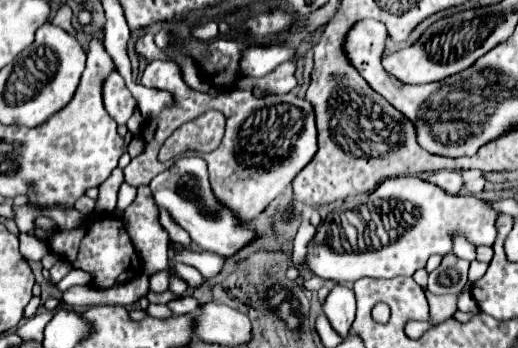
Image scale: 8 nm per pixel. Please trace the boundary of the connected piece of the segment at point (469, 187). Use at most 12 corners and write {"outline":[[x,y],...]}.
{"outline":[[474,173],[464,175],[466,195],[476,195],[484,189],[484,179]]}

